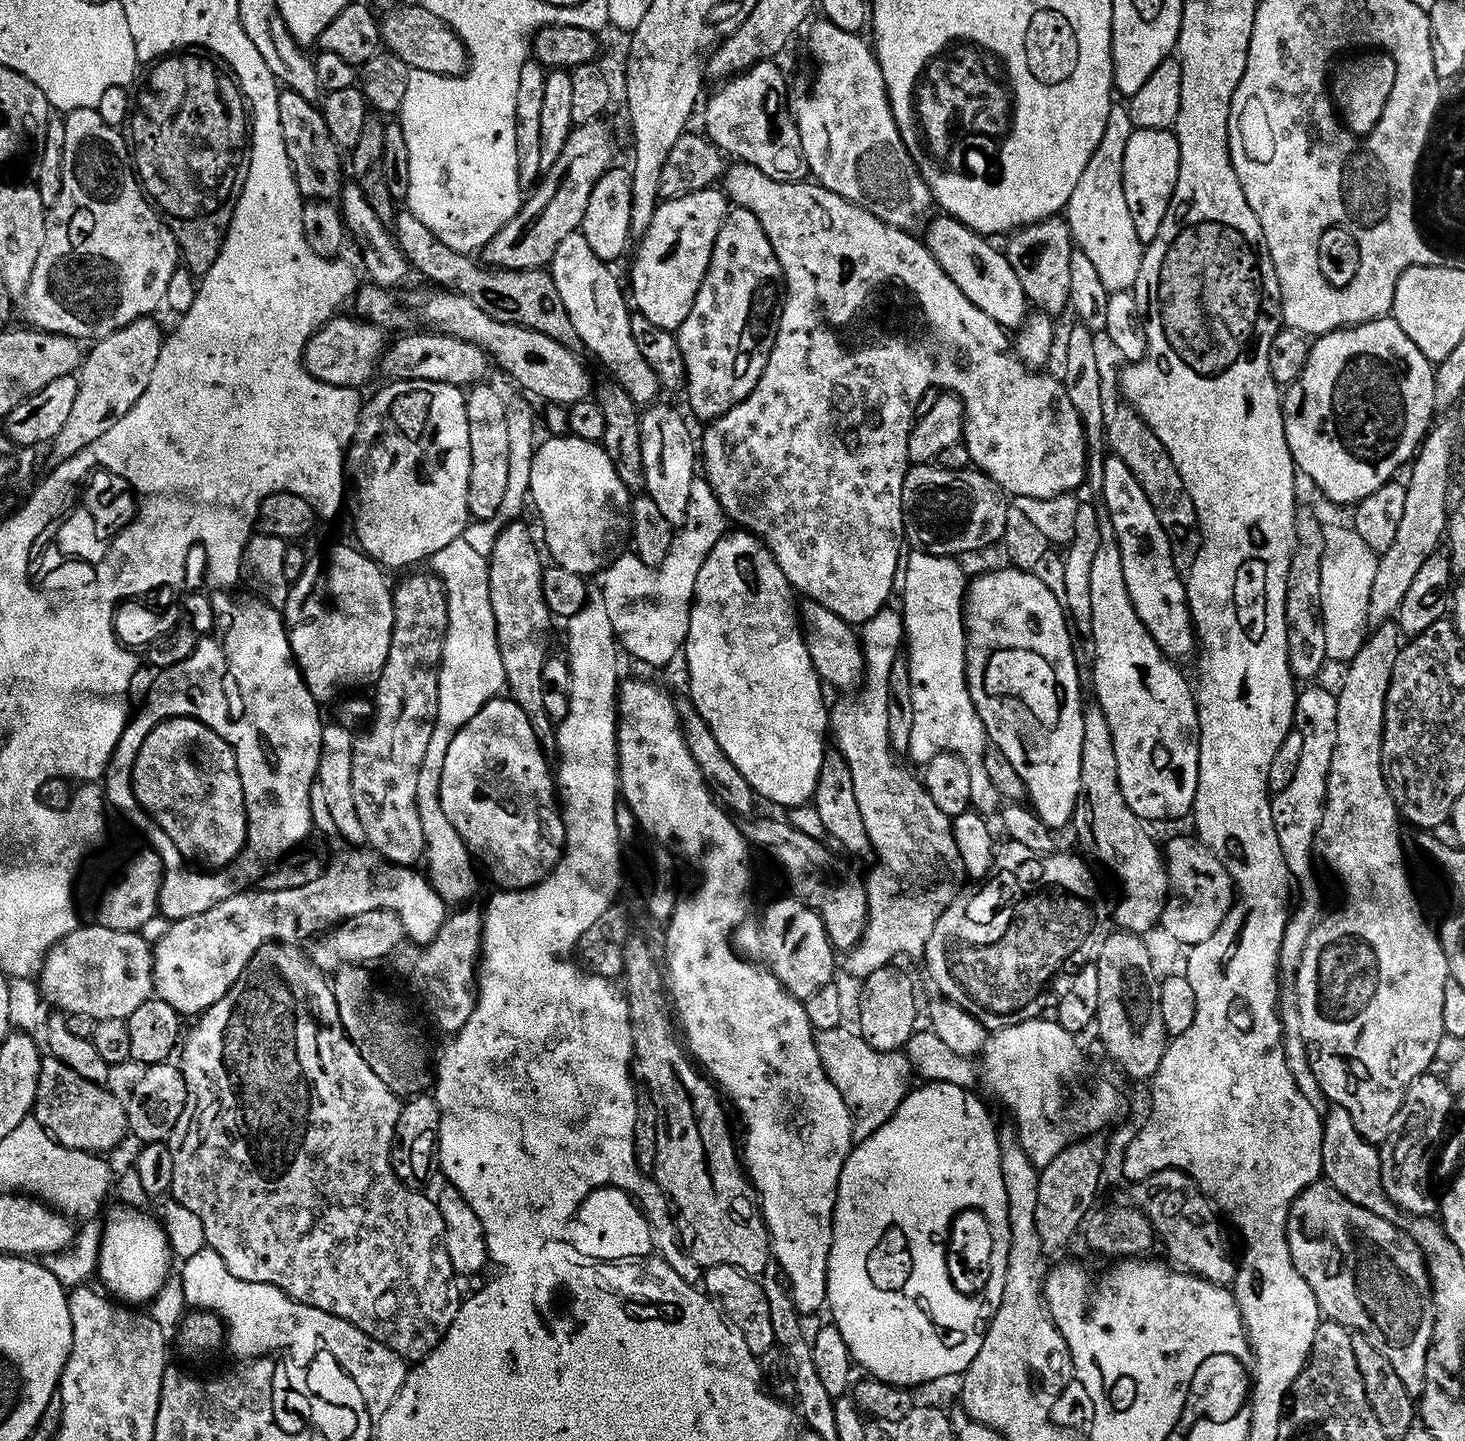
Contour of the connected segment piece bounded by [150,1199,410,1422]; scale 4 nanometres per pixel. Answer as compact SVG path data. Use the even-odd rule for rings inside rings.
M169 1199L167 1203L162 1223L173 1257L177 1261L188 1261L184 1264L184 1288L175 1278L169 1279L150 1305L150 1315L158 1326L162 1326L165 1334L175 1333L180 1328L186 1316L185 1296L193 1304L193 1309L216 1313L222 1319L226 1325L227 1347L232 1347L236 1358L264 1358L288 1348L294 1359L309 1362L324 1349L334 1354L334 1358L357 1384L373 1421L378 1422L382 1414L394 1406L394 1398L398 1398L410 1371L409 1365L397 1352L348 1320L291 1300L281 1288L234 1278L234 1274L226 1270L222 1254L206 1246L208 1239L202 1218L186 1210L186 1206L177 1200Z

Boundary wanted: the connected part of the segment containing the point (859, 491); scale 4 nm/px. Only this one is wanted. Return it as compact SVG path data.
M733 163L725 171L722 181L723 191L735 207L750 210L758 222L762 222L762 230L770 238L770 246L774 246L774 254L778 254L778 262L784 268L784 282L787 299L784 301L784 313L780 319L778 338L774 342L774 350L770 354L770 362L750 398L746 398L727 416L711 421L704 432L702 440L702 472L708 485L714 490L718 502L722 506L725 517L732 520L737 529L752 533L760 543L767 546L772 557L782 566L782 574L792 584L793 589L801 597L826 606L838 618L847 624L863 626L874 618L879 611L889 607L892 591L897 591L898 577L902 572L902 555L900 543L905 543L904 507L902 494L904 483L908 477L910 461L908 458L908 439L918 416L920 400L928 392L943 390L957 396L964 404L964 434L962 443L970 450L973 465L994 481L1009 497L1052 500L1075 493L1075 488L1084 484L1084 468L1089 467L1090 453L1088 437L1084 435L1084 424L1080 421L1074 402L1070 402L1070 394L1066 394L1063 383L1048 374L1037 374L1027 364L1023 364L1014 351L1013 341L1009 333L990 314L982 314L958 286L938 266L938 262L930 254L927 243L923 239L915 240L912 232L903 232L901 228L891 228L886 222L874 218L865 208L851 204L846 198L821 188L815 182L787 184L774 182L774 178L766 178L762 170L749 164Z

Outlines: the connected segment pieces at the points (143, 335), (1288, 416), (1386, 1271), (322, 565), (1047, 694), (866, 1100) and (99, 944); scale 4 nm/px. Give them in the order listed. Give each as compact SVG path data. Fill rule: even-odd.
M155 319L139 320L105 340L99 341L92 353L83 357L78 369L78 399L74 401L74 410L66 426L62 426L62 434L54 441L57 461L68 460L76 452L86 446L98 442L102 434L107 434L118 426L126 414L146 394L146 386L150 386L150 378L154 378L154 366L158 366L158 354L162 350L166 339Z
M1394 318L1374 320L1356 327L1342 328L1337 332L1330 332L1326 336L1319 337L1312 344L1312 352L1308 355L1306 370L1297 378L1295 384L1287 389L1286 395L1282 400L1286 442L1290 446L1290 454L1294 458L1297 469L1303 475L1305 472L1316 483L1317 490L1326 499L1333 500L1336 504L1355 506L1366 498L1378 494L1378 490L1382 490L1382 486L1393 483L1395 476L1392 475L1403 464L1408 466L1413 463L1416 453L1420 451L1420 446L1424 443L1424 437L1428 435L1428 430L1432 427L1434 417L1438 412L1436 391L1434 390L1435 381L1436 374L1432 361L1424 357L1422 350L1418 350L1418 346L1414 346L1414 342L1410 342L1410 338L1406 338L1406 330L1402 330L1402 326L1398 326L1398 322Z
M1313 1182L1286 1212L1288 1249L1294 1266L1314 1290L1321 1313L1353 1333L1365 1336L1390 1358L1413 1398L1424 1390L1429 1341L1419 1336L1426 1304L1426 1268L1422 1257L1395 1224L1350 1202L1327 1182Z
M336 548L325 556L313 555L304 573L291 585L288 605L282 610L288 626L292 656L304 675L304 684L317 702L332 700L339 692L358 687L363 680L371 681L379 677L380 671L386 666L386 658L390 658L396 609L392 601L393 589L390 584L388 588L385 569L365 556L363 551L353 548Z
M1005 566L1001 572L988 572L985 576L973 579L968 586L968 595L964 605L964 619L968 630L968 689L972 695L974 706L988 732L988 739L1000 748L1002 754L1009 759L1011 766L1022 778L1027 799L1032 799L1031 811L1035 819L1045 828L1065 828L1072 823L1072 814L1076 811L1076 803L1080 797L1082 786L1082 734L1084 733L1085 701L1080 701L1080 668L1076 665L1076 652L1072 649L1070 620L1066 615L1065 605L1061 597L1052 593L1052 588L1044 580L1039 580L1035 571L1024 571L1013 566Z
M841 1026L816 1032L816 1045L830 1082L840 1091L848 1108L872 1112L883 1104L891 1105L897 1098L907 1096L910 1091L908 1076L913 1075L912 1063L909 1062L907 1053L900 1050L876 1052L859 1034L855 1031L847 1032L846 1028Z
M95 926L77 927L75 932L71 932L69 936L66 936L59 940L59 942L48 951L47 956L44 957L44 963L42 965L42 971L38 976L38 983L40 990L45 1001L48 1000L53 1004L53 1009L59 1010L61 1013L68 1016L86 1014L93 1020L128 1020L134 1014L134 1010L138 1010L138 1006L142 1006L146 1001L153 999L154 989L152 987L152 954L153 949L150 944L147 944L142 937L139 936L139 931L133 930L130 932L119 932L118 930L110 930L109 928L98 928Z

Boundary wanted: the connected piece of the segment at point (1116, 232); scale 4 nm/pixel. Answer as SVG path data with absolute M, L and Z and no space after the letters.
M1113 106L1110 122L1106 122L1106 134L1098 150L1094 150L1094 158L1090 158L1086 174L1078 178L1078 190L1074 190L1066 209L1075 247L1090 258L1098 270L1098 278L1102 278L1102 286L1106 286L1109 294L1135 289L1144 261L1146 245L1138 238L1138 230L1134 230L1134 217L1130 215L1130 206L1126 206L1124 189L1126 146L1133 131L1127 107Z

